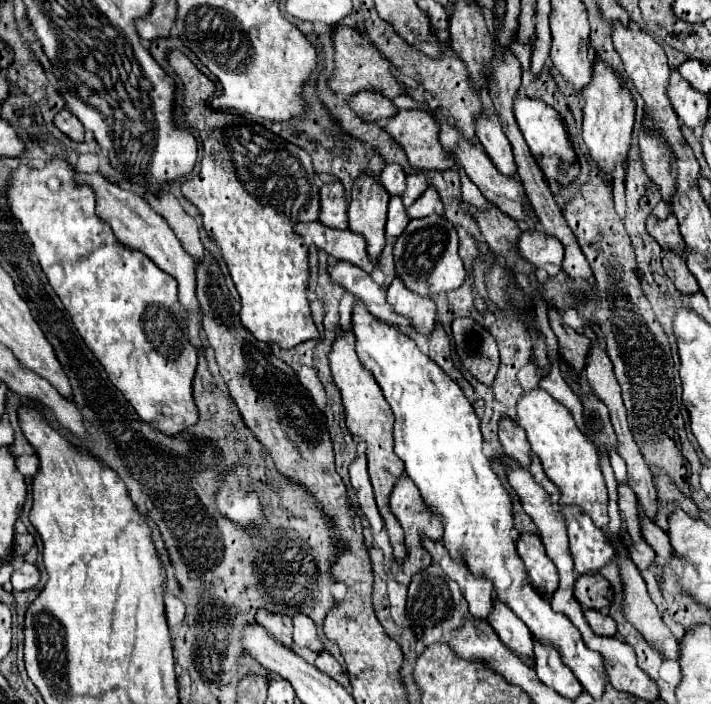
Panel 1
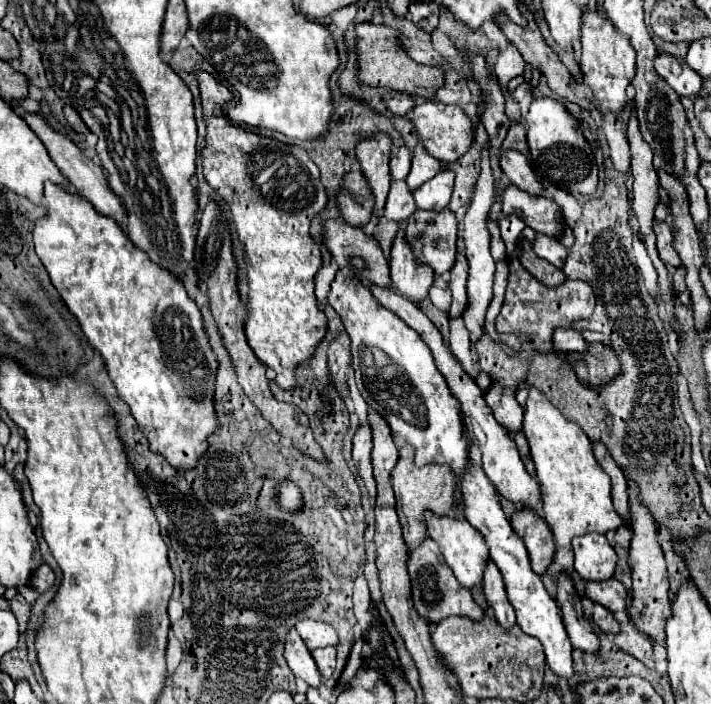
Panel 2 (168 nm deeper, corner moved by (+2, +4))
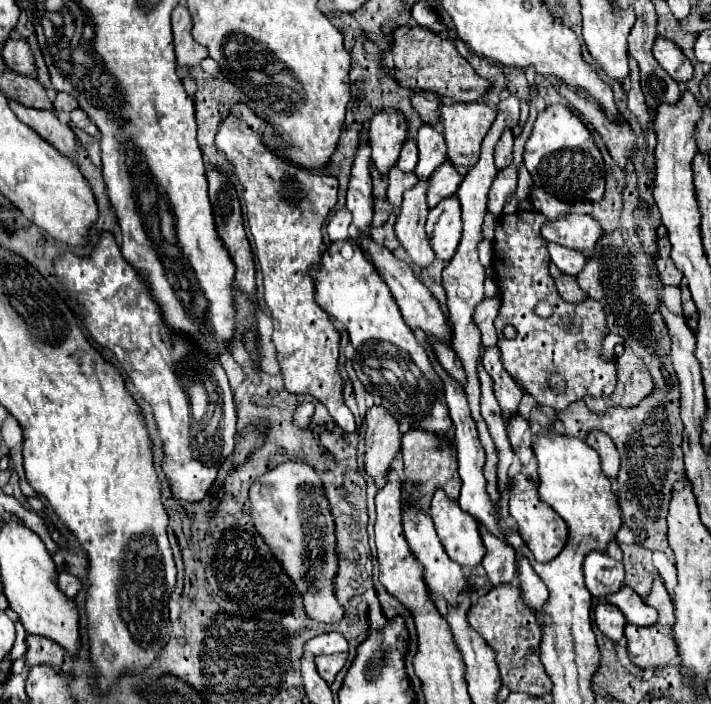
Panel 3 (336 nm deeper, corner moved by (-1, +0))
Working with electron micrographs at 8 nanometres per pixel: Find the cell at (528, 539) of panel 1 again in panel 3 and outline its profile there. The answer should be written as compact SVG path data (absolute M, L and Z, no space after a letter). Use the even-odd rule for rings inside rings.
M516 472L512 476L512 492L508 492L508 494L510 494L510 502L508 502L510 514L516 520L518 532L524 538L530 552L534 554L534 558L538 562L550 562L552 558L556 558L560 554L560 550L564 548L564 544L566 544L568 528L566 528L566 522L548 504L544 504L540 500L538 484L532 478L524 476L522 472Z

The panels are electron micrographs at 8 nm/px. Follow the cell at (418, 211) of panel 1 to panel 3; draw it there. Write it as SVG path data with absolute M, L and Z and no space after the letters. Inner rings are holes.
M446 160L440 168L436 168L436 172L432 172L430 176L430 190L428 190L430 208L434 208L440 200L452 196L458 190L460 182L462 182L462 176L458 174L452 162Z

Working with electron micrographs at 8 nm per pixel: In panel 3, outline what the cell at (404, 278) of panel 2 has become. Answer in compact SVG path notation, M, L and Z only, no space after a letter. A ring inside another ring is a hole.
M418 180L408 192L404 192L400 214L396 220L396 236L400 240L400 246L404 246L410 254L416 270L426 268L436 258L424 230L424 220L430 210L426 200L428 184L428 180Z

